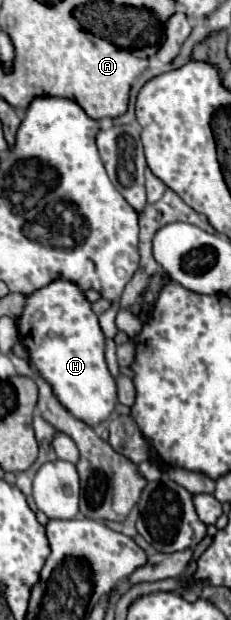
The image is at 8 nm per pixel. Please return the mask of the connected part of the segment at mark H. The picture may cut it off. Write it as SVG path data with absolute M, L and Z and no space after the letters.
M58 277L26 295L26 305L16 325L20 343L28 349L34 369L52 387L54 397L90 427L106 421L116 407L118 393L104 359L106 337L86 293L76 283Z

